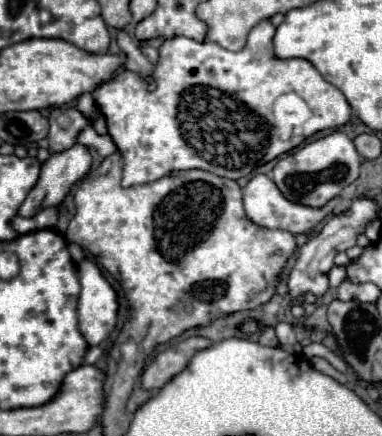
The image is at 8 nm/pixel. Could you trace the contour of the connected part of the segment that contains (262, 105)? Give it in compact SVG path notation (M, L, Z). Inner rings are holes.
M261 20L249 34L249 40L243 50L231 52L215 42L195 42L191 38L173 38L165 40L159 50L159 64L155 66L155 82L157 88L153 92L147 90L147 82L129 70L123 70L115 80L99 86L93 92L95 106L101 110L107 122L109 136L117 144L119 152L125 158L123 168L123 186L135 186L159 180L175 170L207 170L217 176L225 176L231 180L239 180L247 174L251 174L257 166L277 158L279 154L289 152L297 144L301 144L305 138L319 130L337 128L349 122L351 118L351 106L345 100L343 92L329 84L317 68L303 58L287 58L281 60L273 52L273 36L275 26L271 20ZM295 92L301 96L307 106L311 108L313 116L307 120L303 128L303 136L281 140L277 134L277 126L273 120L273 102L277 96Z

